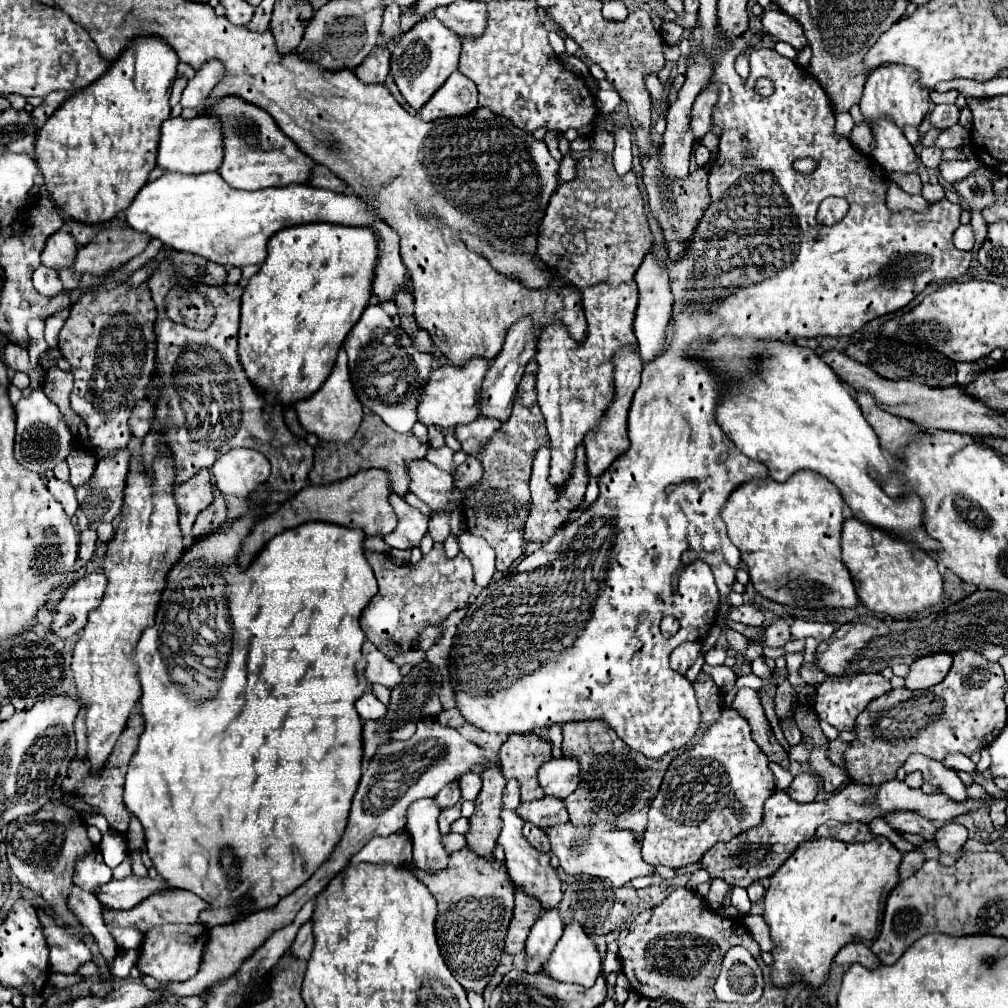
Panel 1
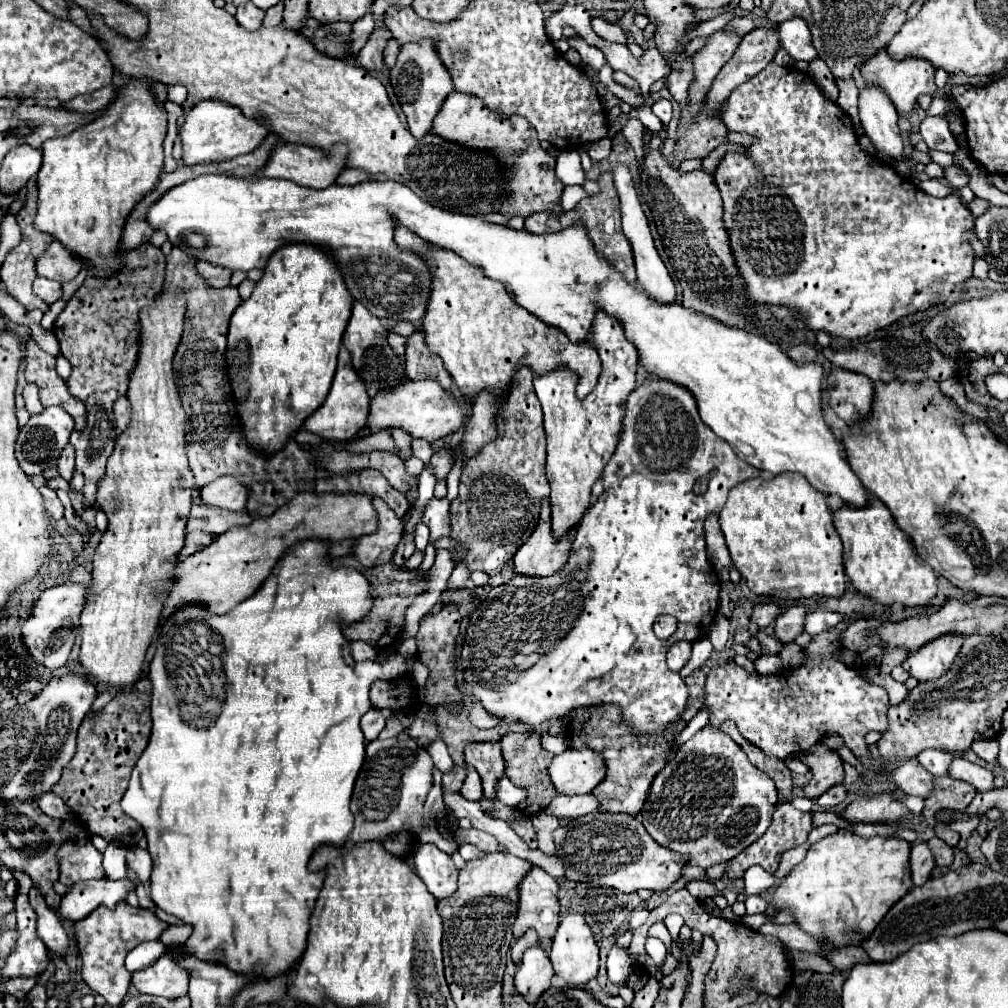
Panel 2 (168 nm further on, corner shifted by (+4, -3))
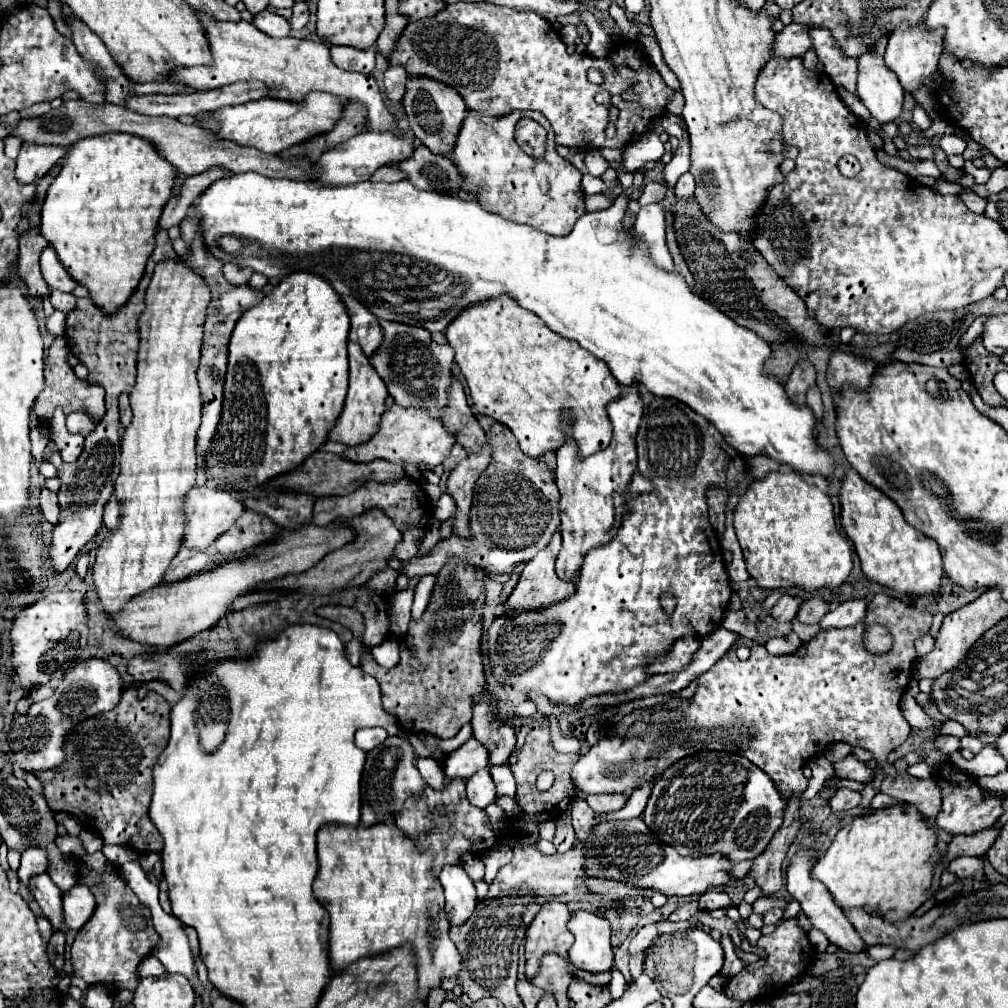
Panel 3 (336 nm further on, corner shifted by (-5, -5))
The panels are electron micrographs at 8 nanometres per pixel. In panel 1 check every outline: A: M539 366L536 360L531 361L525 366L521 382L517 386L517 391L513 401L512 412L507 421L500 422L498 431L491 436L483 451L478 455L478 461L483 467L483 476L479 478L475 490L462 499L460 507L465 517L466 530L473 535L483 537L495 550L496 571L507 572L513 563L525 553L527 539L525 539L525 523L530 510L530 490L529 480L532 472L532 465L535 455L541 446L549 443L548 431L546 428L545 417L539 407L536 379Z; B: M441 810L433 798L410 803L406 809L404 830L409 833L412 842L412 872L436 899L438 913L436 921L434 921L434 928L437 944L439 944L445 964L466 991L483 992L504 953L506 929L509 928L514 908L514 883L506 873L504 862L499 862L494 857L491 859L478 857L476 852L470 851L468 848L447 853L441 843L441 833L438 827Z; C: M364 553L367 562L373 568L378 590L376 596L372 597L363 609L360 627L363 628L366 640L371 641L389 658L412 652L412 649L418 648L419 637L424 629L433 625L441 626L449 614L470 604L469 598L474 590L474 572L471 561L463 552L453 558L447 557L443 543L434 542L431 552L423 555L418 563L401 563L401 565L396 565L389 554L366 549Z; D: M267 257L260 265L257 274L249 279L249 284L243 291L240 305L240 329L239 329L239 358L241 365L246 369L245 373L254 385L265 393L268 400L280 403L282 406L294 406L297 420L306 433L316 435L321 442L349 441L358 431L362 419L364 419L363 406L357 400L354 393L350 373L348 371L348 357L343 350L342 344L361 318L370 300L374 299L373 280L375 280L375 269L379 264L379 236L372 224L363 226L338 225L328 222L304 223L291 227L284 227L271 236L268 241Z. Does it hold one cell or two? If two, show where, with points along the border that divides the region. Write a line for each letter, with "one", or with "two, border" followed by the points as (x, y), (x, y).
A: one
B: two, border (450, 853), (447, 857), (447, 863), (440, 869), (432, 871), (413, 866)
C: one
D: two, border (341, 348), (337, 351), (332, 369), (319, 388), (309, 396), (300, 398), (294, 405)

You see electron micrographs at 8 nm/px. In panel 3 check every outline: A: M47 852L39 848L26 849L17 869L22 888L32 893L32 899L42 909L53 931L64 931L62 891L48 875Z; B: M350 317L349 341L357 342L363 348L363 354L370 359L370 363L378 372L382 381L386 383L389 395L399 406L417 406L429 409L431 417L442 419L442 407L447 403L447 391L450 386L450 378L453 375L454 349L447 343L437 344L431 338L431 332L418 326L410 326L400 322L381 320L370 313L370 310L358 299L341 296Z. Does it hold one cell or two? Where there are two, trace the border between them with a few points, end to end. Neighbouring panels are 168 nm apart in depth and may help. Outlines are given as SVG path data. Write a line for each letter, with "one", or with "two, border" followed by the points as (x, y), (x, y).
A: two, border (46, 872), (37, 873), (29, 880), (30, 891)
B: two, border (379, 319), (378, 321), (383, 332), (383, 341), (370, 358)

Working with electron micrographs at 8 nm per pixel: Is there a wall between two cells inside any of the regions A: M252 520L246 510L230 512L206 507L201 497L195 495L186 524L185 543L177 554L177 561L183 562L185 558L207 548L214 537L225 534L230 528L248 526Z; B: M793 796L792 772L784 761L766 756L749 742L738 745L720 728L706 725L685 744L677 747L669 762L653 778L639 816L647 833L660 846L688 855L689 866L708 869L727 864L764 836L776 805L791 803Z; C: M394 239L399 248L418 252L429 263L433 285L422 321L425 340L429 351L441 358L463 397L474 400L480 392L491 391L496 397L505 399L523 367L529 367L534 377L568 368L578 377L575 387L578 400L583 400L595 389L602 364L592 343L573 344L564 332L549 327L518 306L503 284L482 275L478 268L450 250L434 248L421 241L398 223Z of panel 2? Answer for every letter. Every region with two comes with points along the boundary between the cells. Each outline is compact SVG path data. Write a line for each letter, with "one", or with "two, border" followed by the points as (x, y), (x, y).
A: two, border (186, 531), (201, 530), (214, 536)
B: two, border (740, 745), (746, 757), (774, 784), (778, 803)
C: one

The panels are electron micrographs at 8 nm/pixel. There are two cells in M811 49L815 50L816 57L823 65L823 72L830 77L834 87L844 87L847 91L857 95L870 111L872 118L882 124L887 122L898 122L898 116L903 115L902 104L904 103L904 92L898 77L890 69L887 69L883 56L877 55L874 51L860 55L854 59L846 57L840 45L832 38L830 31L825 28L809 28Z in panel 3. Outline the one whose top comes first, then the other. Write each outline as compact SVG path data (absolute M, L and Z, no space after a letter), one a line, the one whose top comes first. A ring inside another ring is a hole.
M809 28L811 49L823 65L823 72L830 77L834 87L844 87L857 95L857 59L846 57L840 45L825 28Z
M874 51L857 58L857 96L882 124L898 122L903 115L904 92L898 77Z

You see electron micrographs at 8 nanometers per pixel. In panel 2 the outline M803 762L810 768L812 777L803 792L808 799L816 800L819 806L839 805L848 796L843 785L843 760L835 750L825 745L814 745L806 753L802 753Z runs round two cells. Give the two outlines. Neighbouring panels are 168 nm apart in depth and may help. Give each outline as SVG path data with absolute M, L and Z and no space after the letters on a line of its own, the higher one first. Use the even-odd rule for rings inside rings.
M814 745L806 753L802 753L803 762L810 768L812 777L803 792L808 799L817 799L832 786L843 784L843 760L835 750L825 745Z
M838 784L837 786L832 786L825 793L822 793L821 796L818 796L816 800L819 806L835 806L839 805L848 796L848 790L843 784Z

